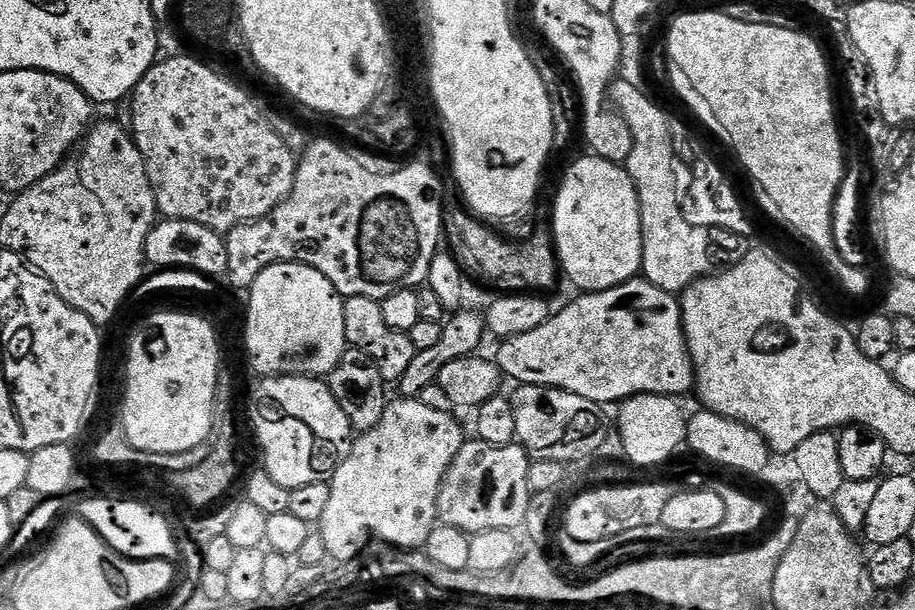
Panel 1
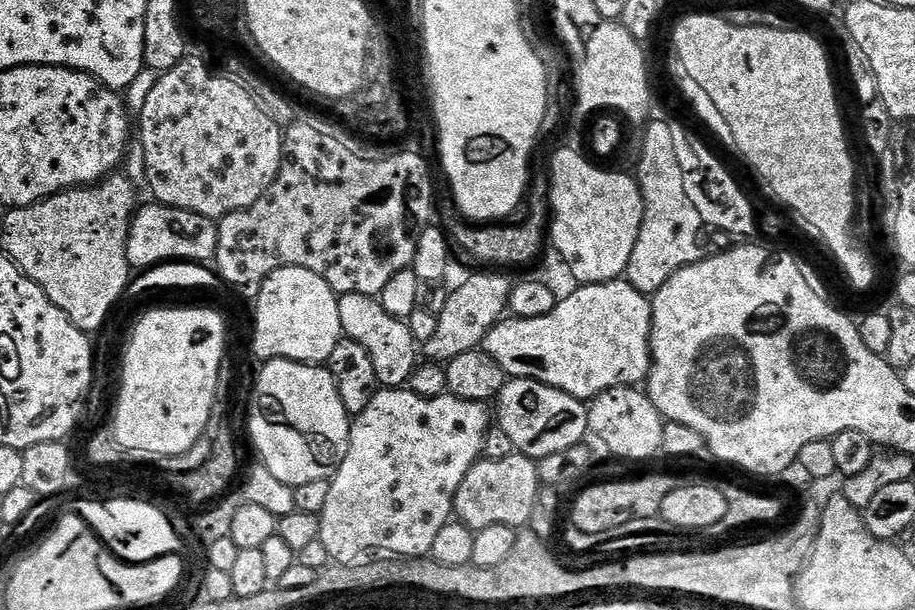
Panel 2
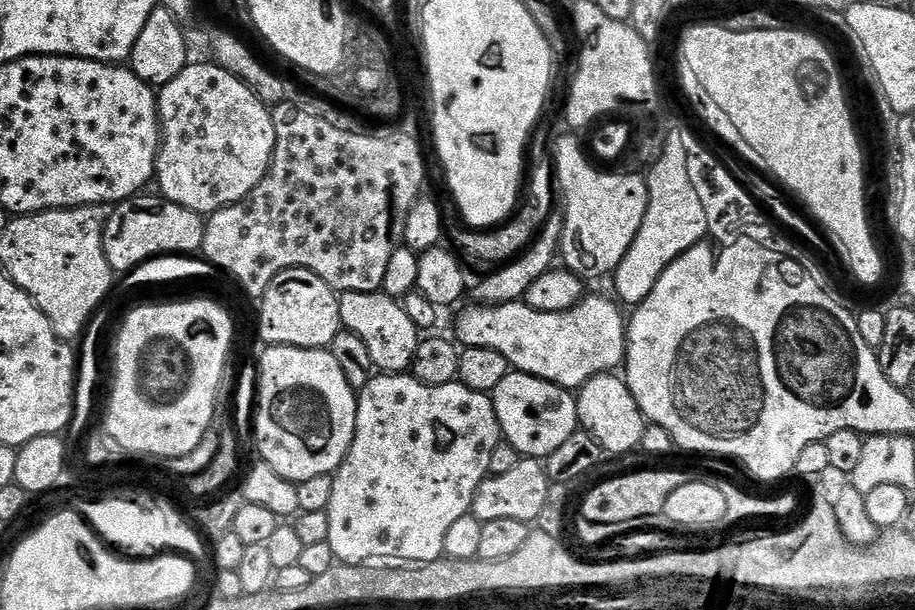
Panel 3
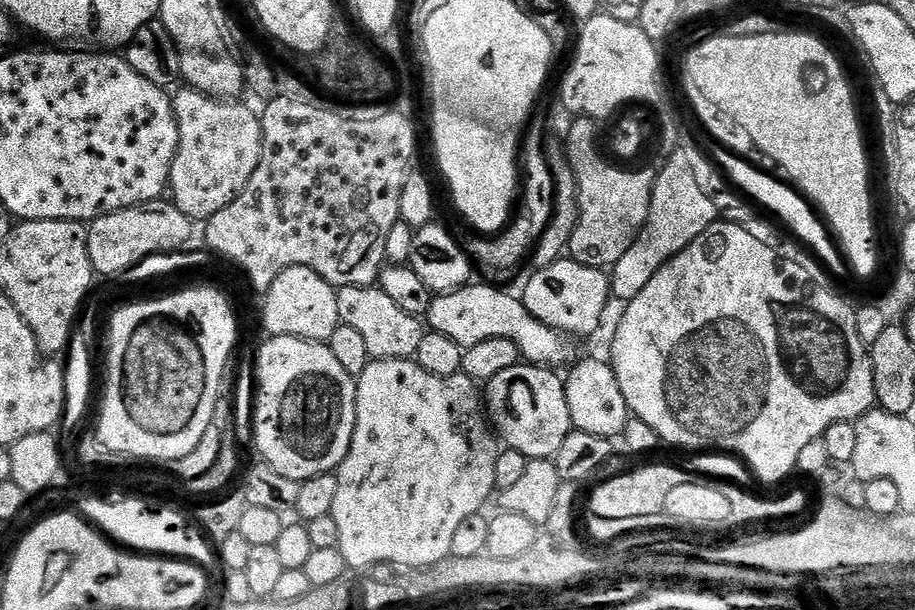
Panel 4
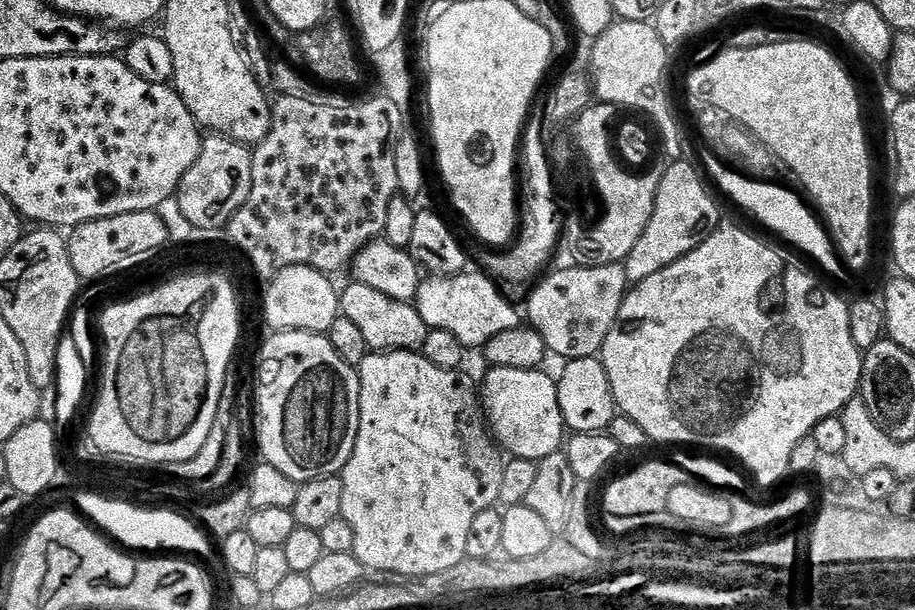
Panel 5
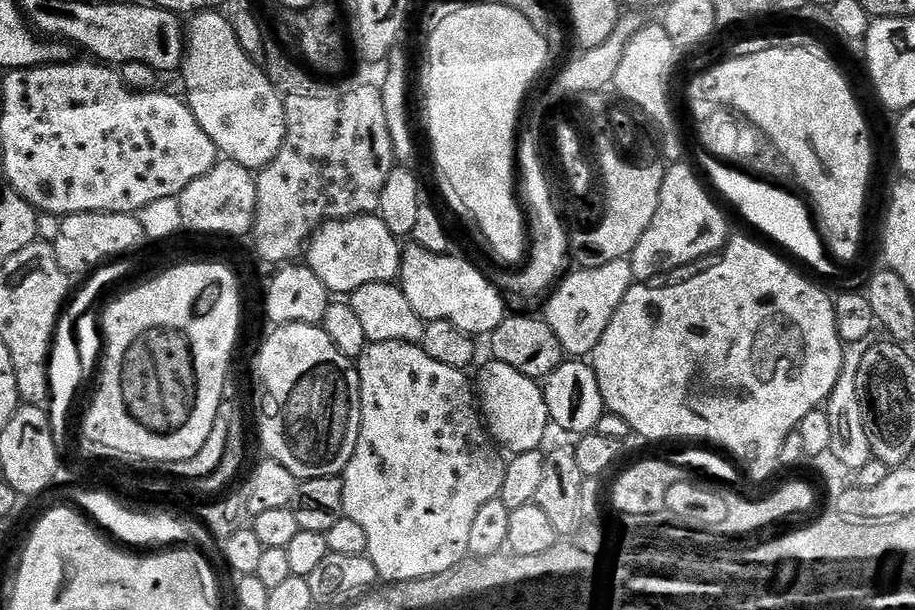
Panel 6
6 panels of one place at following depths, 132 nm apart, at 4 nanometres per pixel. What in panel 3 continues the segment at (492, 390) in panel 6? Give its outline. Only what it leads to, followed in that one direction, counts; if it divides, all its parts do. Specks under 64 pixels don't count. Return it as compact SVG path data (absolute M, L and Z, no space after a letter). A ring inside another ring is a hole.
M510 370L490 395L503 439L513 444L521 457L546 458L578 430L575 395L549 380Z

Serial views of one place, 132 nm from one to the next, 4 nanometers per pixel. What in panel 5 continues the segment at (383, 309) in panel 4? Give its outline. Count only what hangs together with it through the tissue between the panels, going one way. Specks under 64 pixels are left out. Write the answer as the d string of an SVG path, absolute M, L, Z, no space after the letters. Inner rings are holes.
M349 282L345 288L339 289L340 293L340 315L350 318L354 322L354 327L366 338L369 349L377 352L420 352L426 342L426 334L430 331L426 322L422 322L422 314L418 314L415 303L398 298L390 298L387 294L382 294L379 290L374 290L374 286L366 286Z

